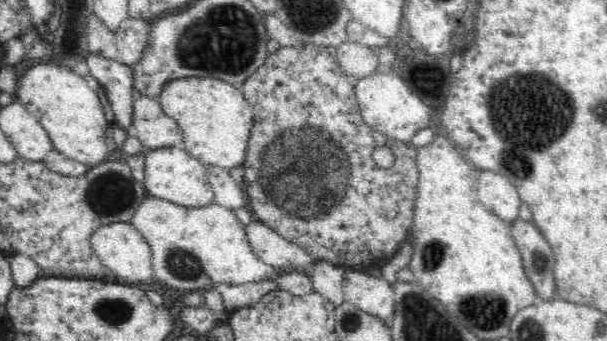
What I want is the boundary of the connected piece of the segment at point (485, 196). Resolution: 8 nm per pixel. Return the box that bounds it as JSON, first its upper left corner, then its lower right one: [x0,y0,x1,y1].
[477,170,520,222]

